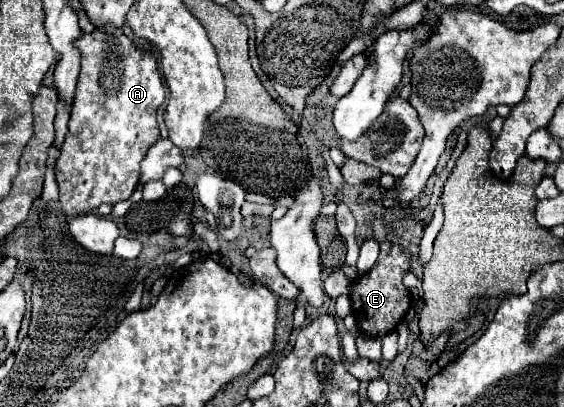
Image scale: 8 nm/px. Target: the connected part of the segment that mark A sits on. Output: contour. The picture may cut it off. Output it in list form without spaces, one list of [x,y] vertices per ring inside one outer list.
[[[113,23],[95,27],[91,33],[81,33],[73,45],[81,51],[81,73],[77,79],[77,91],[73,99],[69,131],[55,165],[55,177],[59,185],[59,201],[67,217],[79,217],[93,213],[99,205],[115,205],[127,201],[139,181],[139,163],[145,159],[149,147],[161,137],[157,129],[155,113],[165,99],[165,89],[161,87],[161,75],[157,69],[157,59],[151,51],[139,49],[121,27]]]

